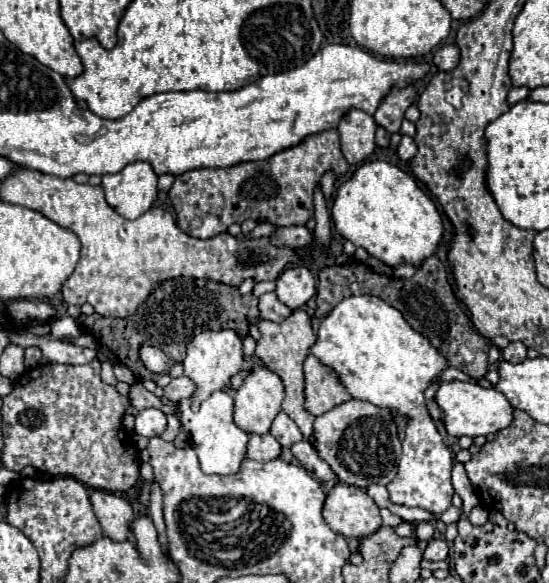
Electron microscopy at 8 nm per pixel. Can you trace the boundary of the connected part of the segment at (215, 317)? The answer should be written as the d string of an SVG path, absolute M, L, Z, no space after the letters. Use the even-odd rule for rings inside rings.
M174 278L156 284L154 292L146 298L144 304L138 306L138 310L124 318L102 318L96 314L90 316L76 316L76 322L86 328L98 342L108 346L118 360L132 370L132 374L138 380L150 378L150 372L140 362L138 350L140 346L158 346L172 362L182 362L186 354L188 342L200 332L200 330L220 330L220 328L232 328L240 336L248 334L248 322L258 320L258 298L250 292L242 296L236 286L220 284L214 280L194 280L194 278ZM128 342L128 352L126 352Z

